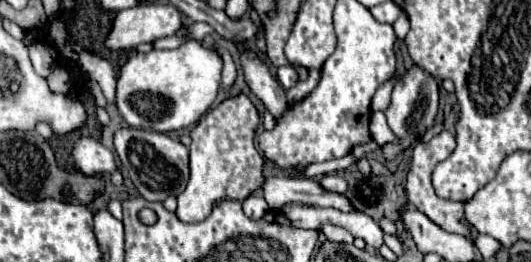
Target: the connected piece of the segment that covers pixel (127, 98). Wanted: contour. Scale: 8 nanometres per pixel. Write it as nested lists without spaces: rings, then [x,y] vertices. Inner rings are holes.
[[[188,39],[176,49],[136,53],[120,71],[116,107],[126,123],[136,129],[168,133],[196,125],[218,95],[222,67],[222,57],[196,39]]]

